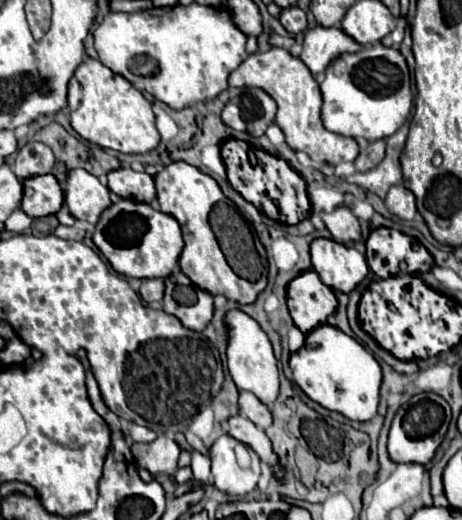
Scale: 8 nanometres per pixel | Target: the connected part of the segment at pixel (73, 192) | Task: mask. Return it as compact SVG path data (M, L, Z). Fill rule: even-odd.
M77 168L67 176L65 204L73 218L97 224L101 212L111 204L111 192L99 182L99 178L85 172L83 168Z

